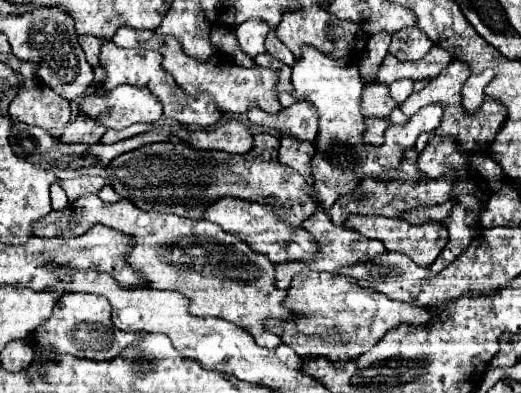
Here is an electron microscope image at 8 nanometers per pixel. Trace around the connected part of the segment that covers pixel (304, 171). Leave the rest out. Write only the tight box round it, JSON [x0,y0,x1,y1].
[278,137,314,183]

